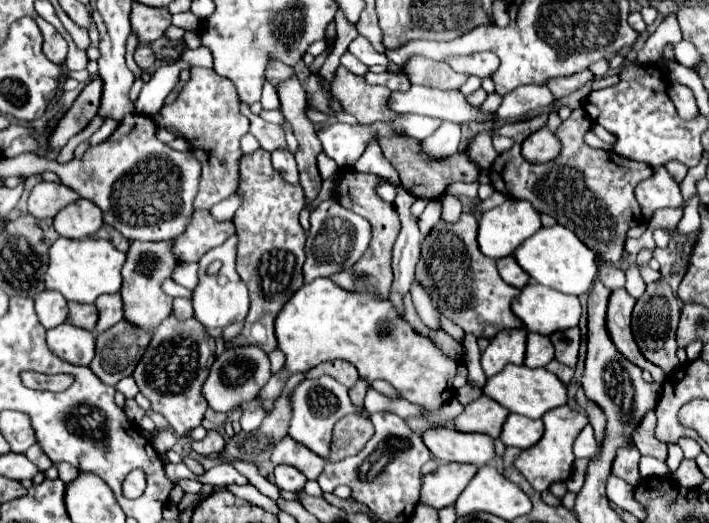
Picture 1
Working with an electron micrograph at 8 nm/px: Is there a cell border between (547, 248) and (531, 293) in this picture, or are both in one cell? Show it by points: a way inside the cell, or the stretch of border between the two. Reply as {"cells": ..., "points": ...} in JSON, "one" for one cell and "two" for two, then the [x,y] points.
{"cells":"two","points":[[531,281],[536,281],[542,286],[549,286],[554,290],[558,290],[558,292],[579,297]]}

